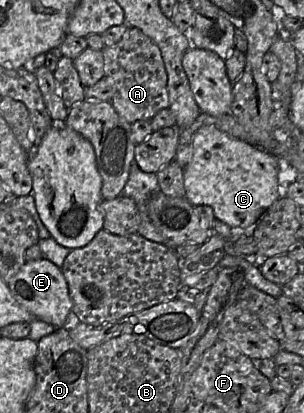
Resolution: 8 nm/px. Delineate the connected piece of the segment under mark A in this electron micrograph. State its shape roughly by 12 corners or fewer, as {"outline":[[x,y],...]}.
{"outline":[[139,28],[103,49],[110,103],[133,124],[168,108],[159,47]]}

